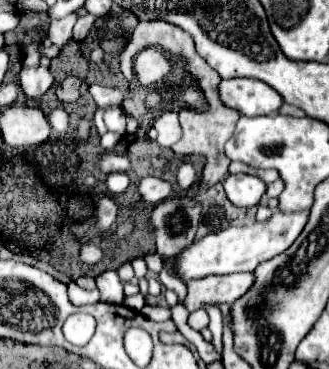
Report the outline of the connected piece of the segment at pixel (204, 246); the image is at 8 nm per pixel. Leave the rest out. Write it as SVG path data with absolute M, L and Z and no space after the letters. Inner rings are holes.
M275 212L265 222L255 222L251 226L231 226L219 232L211 232L201 240L195 240L181 254L175 256L175 268L183 280L201 278L209 274L233 274L253 272L257 264L275 258L285 252L289 244L295 242L295 236L301 234L307 224L309 212Z

